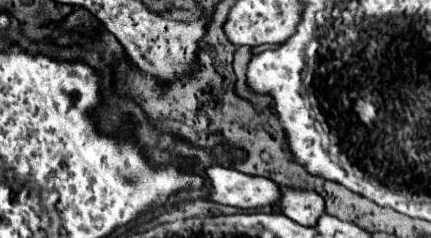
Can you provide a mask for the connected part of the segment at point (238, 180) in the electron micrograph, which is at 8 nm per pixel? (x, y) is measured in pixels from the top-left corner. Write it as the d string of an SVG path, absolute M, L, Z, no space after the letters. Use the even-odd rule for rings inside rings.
M213 165L207 169L207 179L213 185L211 201L239 207L239 209L259 209L275 205L281 197L281 185L267 177L255 177L239 173L233 167Z

